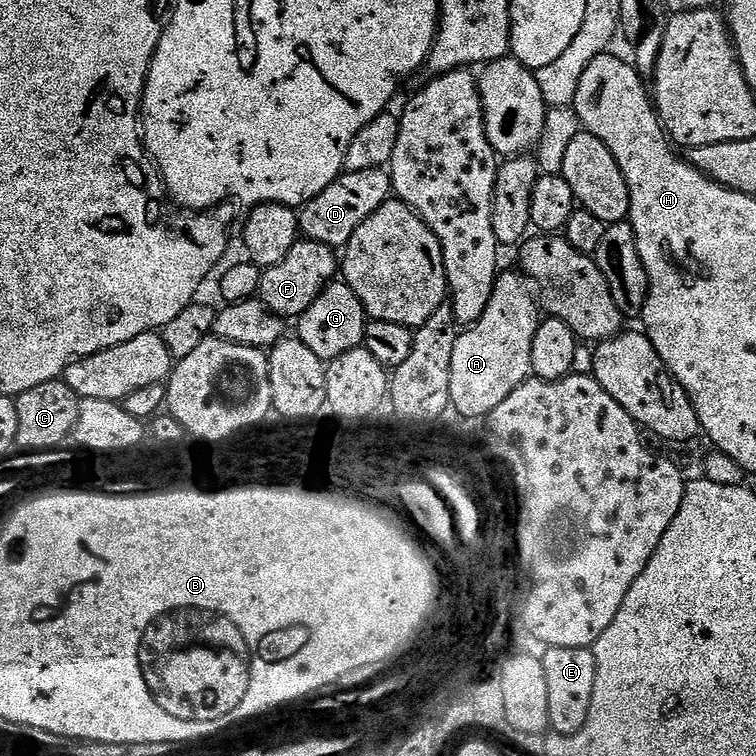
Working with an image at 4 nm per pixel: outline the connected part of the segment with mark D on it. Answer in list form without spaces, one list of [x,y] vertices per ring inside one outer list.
[[[384,168],[343,171],[337,180],[326,186],[326,190],[322,190],[322,194],[318,194],[318,198],[299,209],[300,236],[305,240],[322,242],[333,250],[343,249],[350,238],[354,238],[354,230],[358,230],[358,226],[362,226],[362,222],[366,222],[366,218],[370,218],[370,214],[374,214],[374,210],[378,210],[378,206],[386,203],[392,195],[391,171]]]

